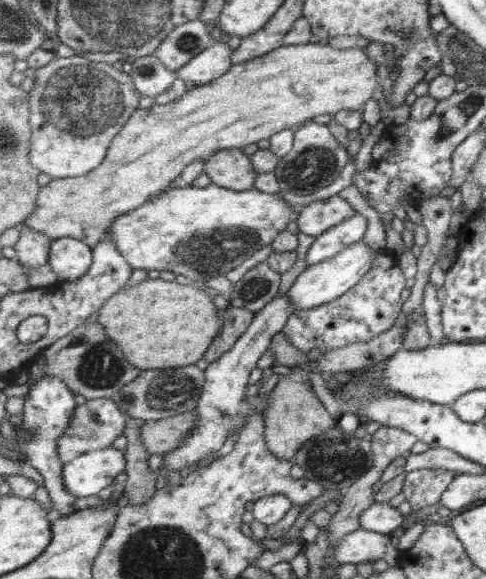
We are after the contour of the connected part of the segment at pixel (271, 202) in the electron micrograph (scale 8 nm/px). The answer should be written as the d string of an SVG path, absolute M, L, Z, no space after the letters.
M212 184L206 188L191 186L170 189L156 199L144 203L140 208L119 216L106 233L113 238L116 248L119 248L122 256L126 257L135 269L160 270L160 272L168 270L174 275L181 274L192 283L198 284L207 278L228 274L230 270L244 264L246 259L252 258L262 246L272 244L276 236L286 230L290 220L297 222L297 228L304 234L317 237L330 228L342 224L356 213L356 210L338 195L311 202L297 209L289 204L282 192L270 194L256 188L236 191Z

